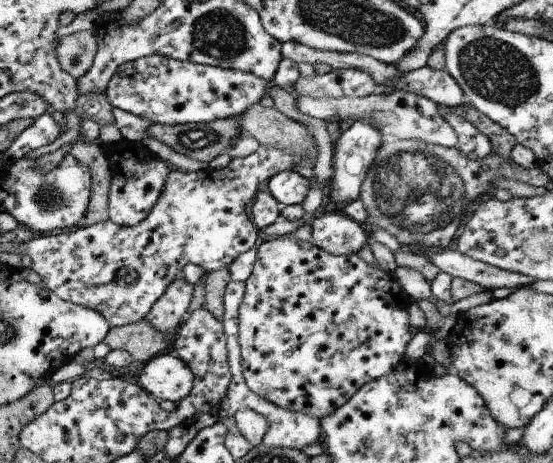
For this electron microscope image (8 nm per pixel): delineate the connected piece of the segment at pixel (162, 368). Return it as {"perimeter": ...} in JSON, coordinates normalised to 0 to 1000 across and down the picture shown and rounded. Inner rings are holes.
{"perimeter":[[[304,756],[260,786],[250,829],[288,866],[320,870],[345,849],[349,819],[345,795]]]}

